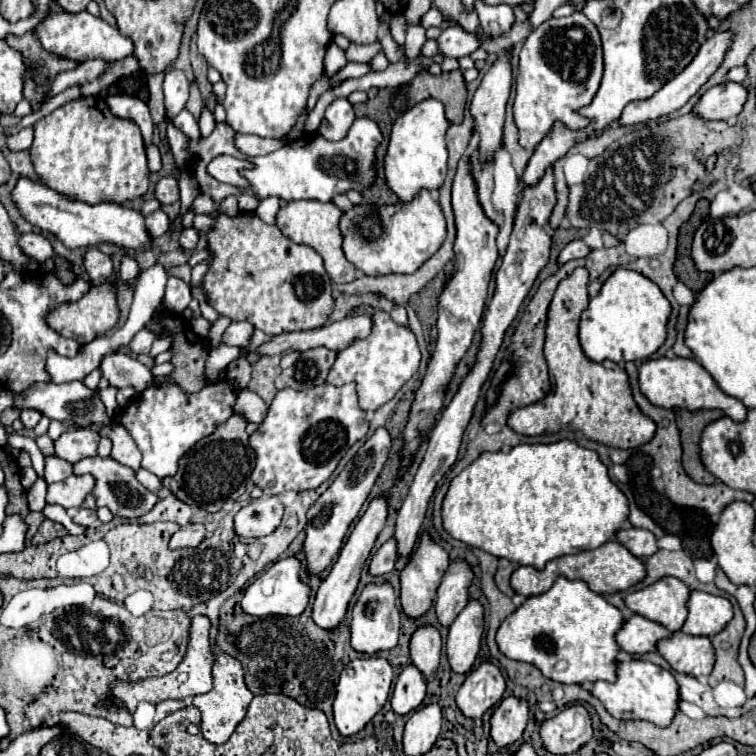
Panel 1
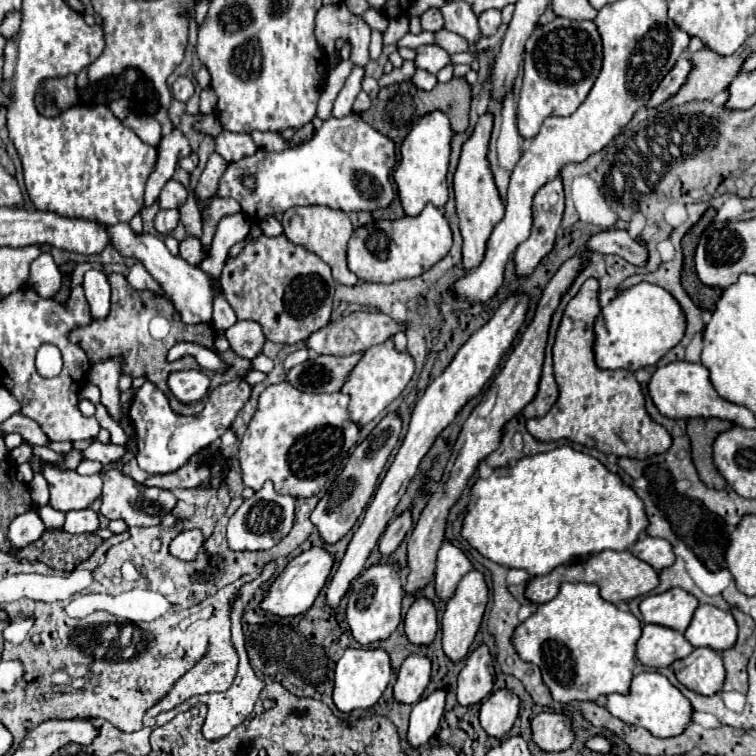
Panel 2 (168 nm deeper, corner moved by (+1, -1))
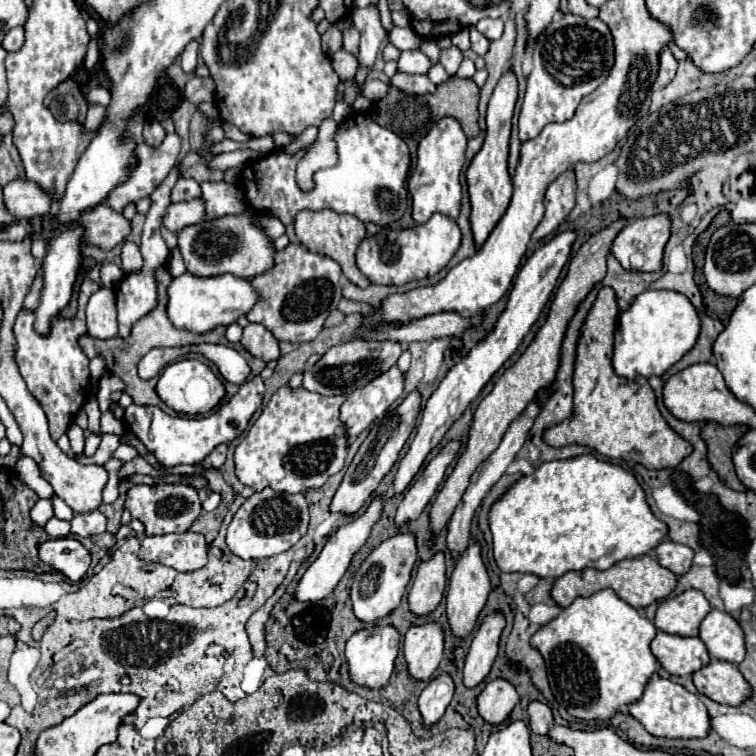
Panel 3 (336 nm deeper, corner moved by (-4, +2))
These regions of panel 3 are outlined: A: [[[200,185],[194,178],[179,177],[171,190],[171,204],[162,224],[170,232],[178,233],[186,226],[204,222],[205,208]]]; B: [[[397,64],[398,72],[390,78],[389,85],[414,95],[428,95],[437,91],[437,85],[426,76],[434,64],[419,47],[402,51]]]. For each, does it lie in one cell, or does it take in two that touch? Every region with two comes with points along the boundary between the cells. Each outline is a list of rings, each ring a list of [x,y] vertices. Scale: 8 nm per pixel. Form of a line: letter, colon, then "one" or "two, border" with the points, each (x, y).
A: two, border (200, 197), (185, 200), (171, 203)
B: two, border (398, 72), (405, 71), (407, 73), (425, 75)

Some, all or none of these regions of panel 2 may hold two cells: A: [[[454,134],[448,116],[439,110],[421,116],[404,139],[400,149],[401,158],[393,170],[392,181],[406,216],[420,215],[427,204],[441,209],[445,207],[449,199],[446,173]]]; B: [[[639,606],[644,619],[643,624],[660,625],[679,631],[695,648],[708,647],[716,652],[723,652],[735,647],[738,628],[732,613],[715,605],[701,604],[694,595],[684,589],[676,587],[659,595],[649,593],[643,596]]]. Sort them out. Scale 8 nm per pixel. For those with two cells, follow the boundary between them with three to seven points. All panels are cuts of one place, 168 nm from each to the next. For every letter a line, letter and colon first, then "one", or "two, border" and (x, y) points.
A: one
B: two, border (701, 604), (693, 612), (691, 620), (683, 633)

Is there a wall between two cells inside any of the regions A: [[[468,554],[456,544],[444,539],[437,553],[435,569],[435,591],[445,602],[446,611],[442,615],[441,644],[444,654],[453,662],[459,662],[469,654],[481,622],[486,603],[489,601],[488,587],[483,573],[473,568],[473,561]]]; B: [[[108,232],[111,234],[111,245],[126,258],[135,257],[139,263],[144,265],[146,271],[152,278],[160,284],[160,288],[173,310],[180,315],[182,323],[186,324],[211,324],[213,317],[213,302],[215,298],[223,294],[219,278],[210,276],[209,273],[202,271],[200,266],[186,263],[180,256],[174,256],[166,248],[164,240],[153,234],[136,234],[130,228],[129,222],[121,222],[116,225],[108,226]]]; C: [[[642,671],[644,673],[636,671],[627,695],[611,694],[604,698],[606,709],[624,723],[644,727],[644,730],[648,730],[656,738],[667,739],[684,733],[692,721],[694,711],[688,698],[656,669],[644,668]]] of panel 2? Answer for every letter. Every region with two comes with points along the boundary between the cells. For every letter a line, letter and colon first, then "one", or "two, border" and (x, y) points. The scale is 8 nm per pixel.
A: two, border (473, 568), (455, 585), (452, 594), (444, 601)
B: one
C: one

